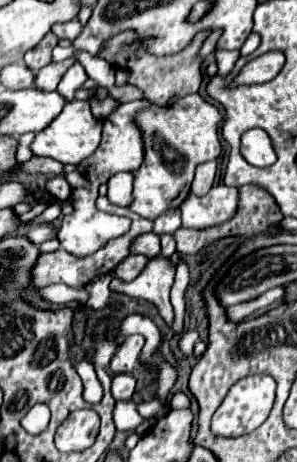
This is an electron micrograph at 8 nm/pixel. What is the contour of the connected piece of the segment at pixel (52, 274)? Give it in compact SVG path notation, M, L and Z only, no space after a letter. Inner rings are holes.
M98 197L96 207L98 207L100 211L106 211L106 213L114 213L114 215L130 217L130 221L132 221L130 231L128 231L126 235L118 237L118 239L108 241L104 247L100 247L96 253L92 253L92 255L84 257L84 259L74 257L74 255L70 255L70 253L64 251L64 249L58 249L58 251L52 251L52 253L40 253L40 257L38 257L38 261L36 261L34 269L32 269L30 283L28 283L30 289L40 289L40 287L46 287L46 285L52 285L52 283L66 283L68 287L72 288L85 287L86 284L88 284L93 278L99 276L99 274L112 273L114 267L130 255L130 247L132 247L134 239L136 239L138 235L142 235L142 233L152 231L152 221L148 221L148 219L144 219L144 217L138 217L138 215L132 213L130 209L124 209L124 207L112 205L106 197Z

